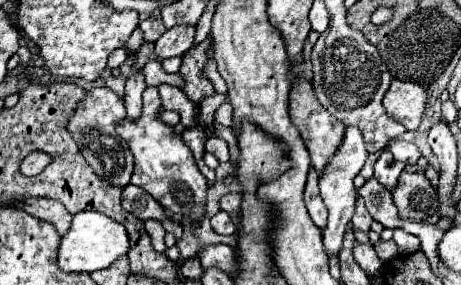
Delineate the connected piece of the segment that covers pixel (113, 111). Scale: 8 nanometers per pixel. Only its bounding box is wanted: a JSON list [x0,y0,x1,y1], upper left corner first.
[66,87,132,187]

